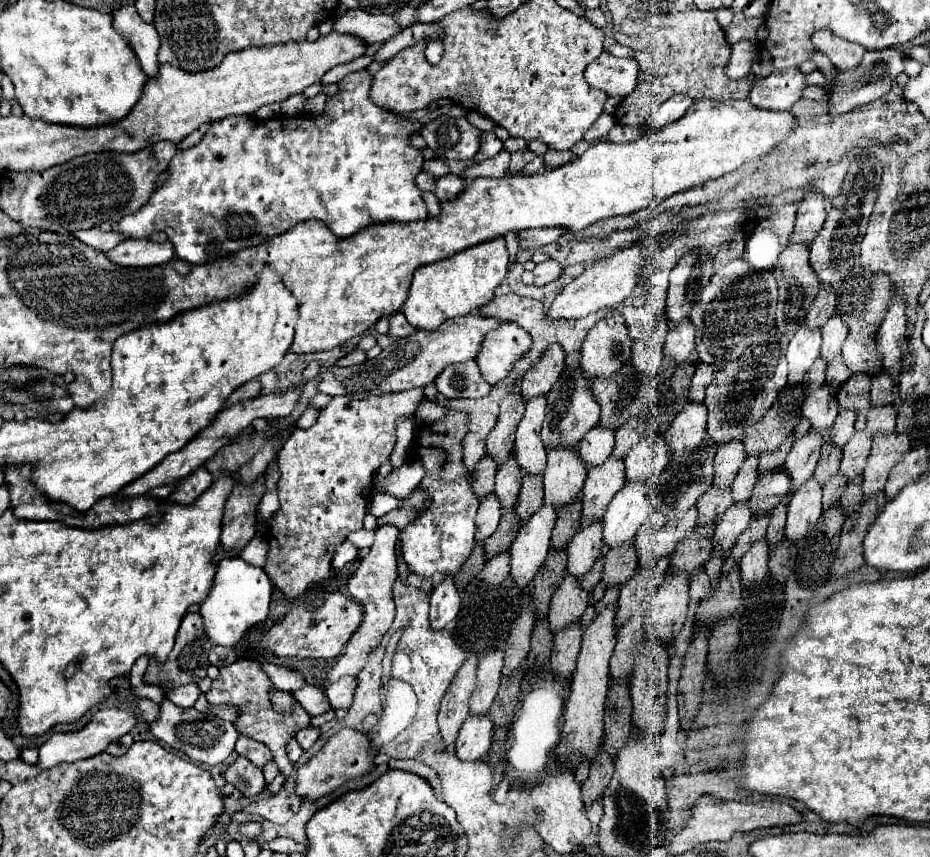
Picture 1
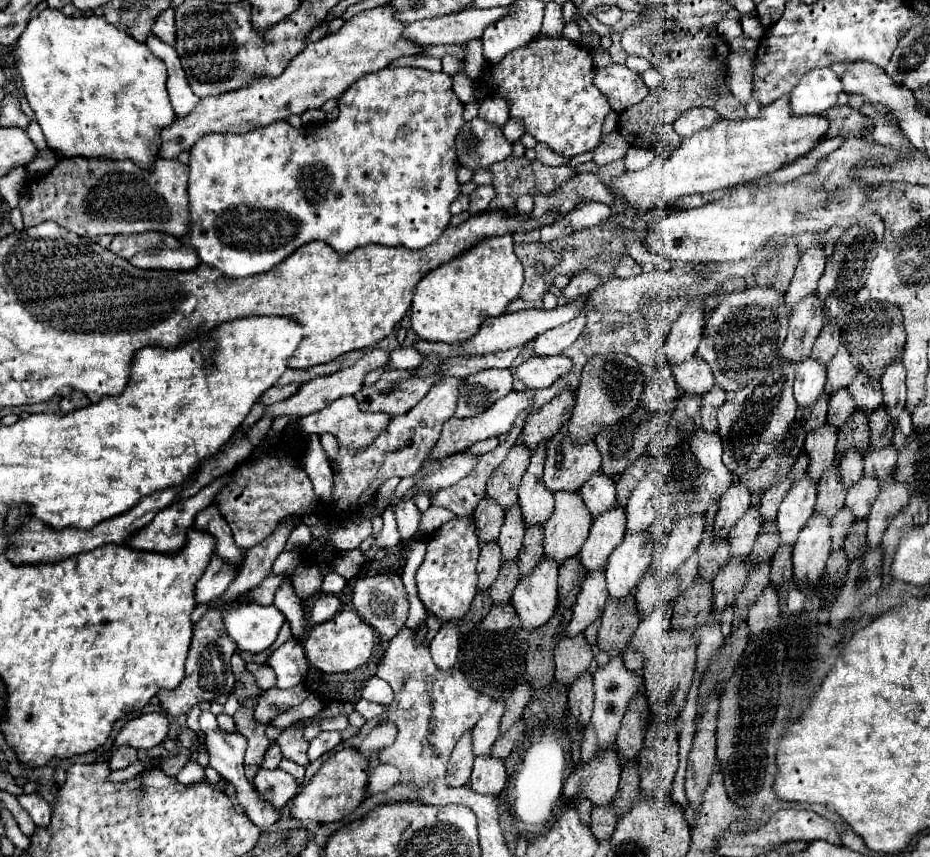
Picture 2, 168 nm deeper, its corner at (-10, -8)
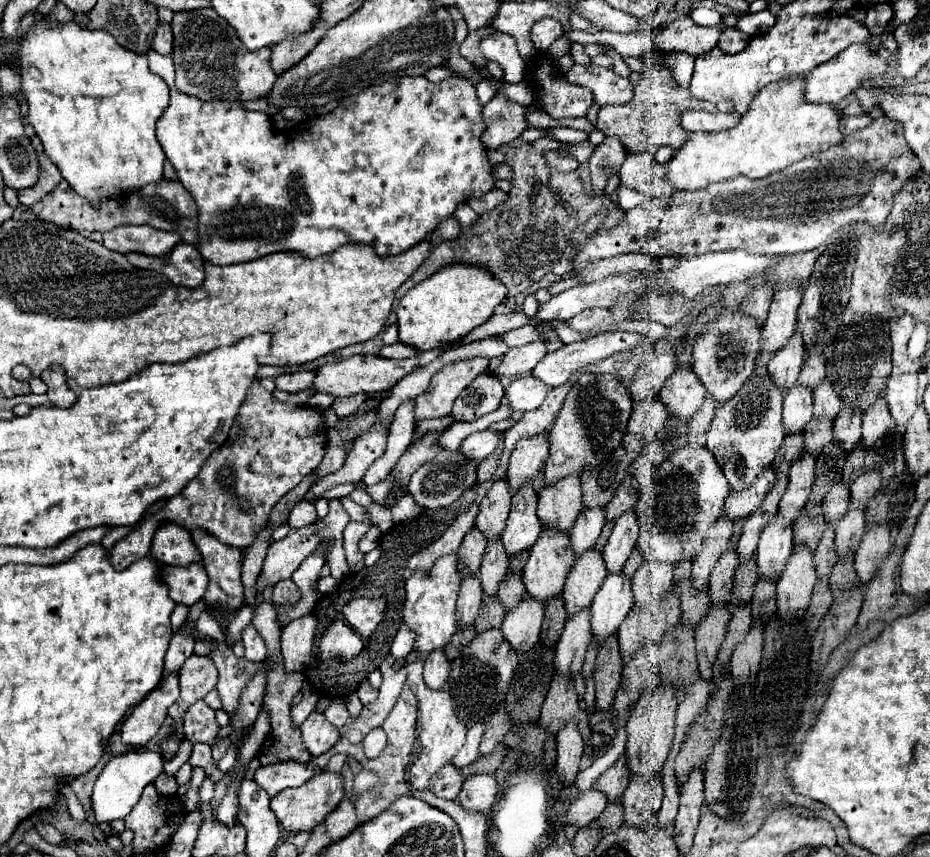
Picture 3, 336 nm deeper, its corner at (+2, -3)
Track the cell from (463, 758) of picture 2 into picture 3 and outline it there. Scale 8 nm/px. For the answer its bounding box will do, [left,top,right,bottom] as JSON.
[429,764,463,798]

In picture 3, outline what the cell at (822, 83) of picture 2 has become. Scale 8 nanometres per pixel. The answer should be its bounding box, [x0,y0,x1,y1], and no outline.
[803,44,887,106]

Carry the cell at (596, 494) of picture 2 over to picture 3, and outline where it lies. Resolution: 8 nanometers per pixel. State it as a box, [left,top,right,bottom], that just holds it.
[569,506,605,556]

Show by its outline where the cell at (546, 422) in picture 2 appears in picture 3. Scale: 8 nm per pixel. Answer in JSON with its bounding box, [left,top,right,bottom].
[507,432,549,492]

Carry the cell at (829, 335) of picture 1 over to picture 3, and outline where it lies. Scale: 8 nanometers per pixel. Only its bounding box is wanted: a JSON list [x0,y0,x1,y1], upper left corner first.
[813,380,841,418]

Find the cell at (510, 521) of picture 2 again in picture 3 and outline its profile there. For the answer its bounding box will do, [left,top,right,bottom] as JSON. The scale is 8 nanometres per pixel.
[479,540,509,596]

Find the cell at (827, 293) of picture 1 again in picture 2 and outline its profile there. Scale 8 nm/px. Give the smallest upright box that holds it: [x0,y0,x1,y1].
[811,323,841,365]

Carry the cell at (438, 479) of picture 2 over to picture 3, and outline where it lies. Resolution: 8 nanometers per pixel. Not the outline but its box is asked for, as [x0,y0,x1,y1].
[457,430,499,462]

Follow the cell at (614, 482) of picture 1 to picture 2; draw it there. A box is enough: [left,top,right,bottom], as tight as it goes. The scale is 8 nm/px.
[579,507,625,573]

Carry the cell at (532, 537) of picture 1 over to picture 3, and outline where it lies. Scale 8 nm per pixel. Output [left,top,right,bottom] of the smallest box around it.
[501,596,545,650]

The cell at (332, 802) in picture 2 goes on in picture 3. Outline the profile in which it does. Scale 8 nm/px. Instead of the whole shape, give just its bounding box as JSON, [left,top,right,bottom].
[271,770,345,832]

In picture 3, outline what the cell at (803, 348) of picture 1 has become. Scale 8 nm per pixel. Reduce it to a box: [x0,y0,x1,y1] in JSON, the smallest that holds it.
[783,384,813,434]

